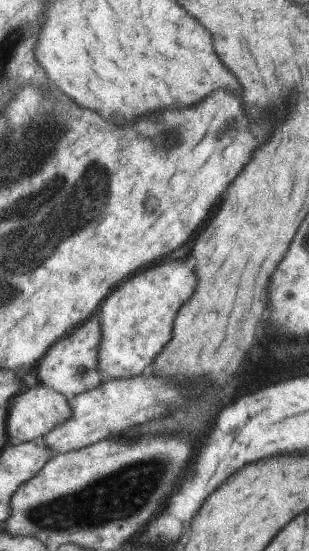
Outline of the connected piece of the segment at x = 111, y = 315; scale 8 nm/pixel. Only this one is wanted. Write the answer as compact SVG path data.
M171 260L135 274L107 298L101 314L103 340L99 346L99 372L105 382L131 380L149 372L157 354L171 340L177 310L193 296L195 284L195 272L183 262Z

